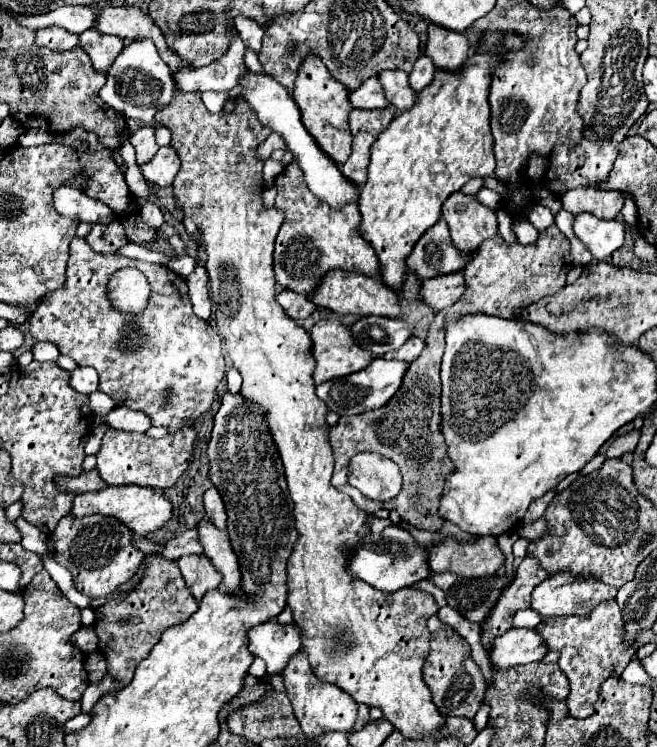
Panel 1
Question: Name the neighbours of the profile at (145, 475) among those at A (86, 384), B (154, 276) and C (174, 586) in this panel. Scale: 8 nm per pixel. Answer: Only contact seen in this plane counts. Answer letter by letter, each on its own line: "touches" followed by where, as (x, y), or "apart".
A: apart
B: touches (178, 430)
C: apart

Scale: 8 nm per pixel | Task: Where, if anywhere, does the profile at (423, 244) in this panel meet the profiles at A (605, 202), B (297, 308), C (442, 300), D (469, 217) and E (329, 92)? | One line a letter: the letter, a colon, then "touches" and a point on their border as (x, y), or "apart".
A: apart
B: apart
C: touches (442, 274)
D: touches (450, 238)
E: apart

